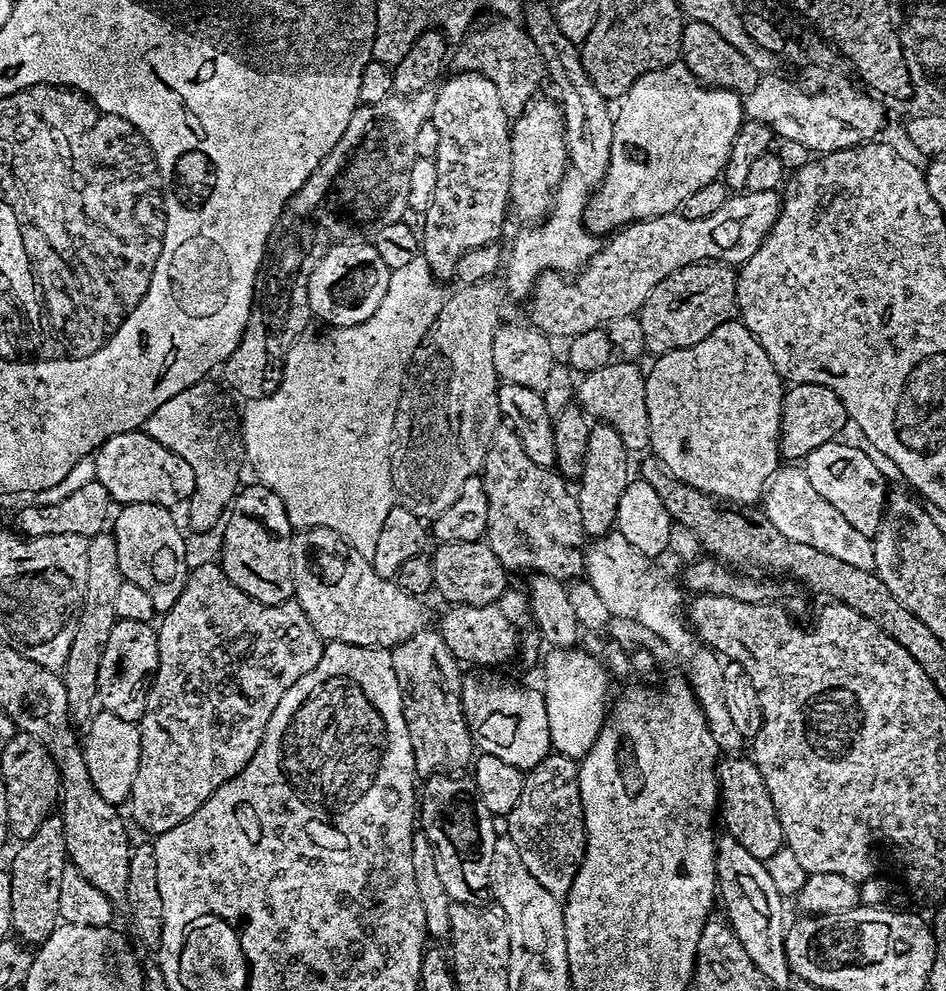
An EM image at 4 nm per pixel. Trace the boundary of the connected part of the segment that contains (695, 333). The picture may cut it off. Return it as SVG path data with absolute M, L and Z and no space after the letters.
M705 262L682 266L682 270L674 270L674 274L662 278L662 282L650 290L638 313L644 348L652 351L652 354L659 354L694 346L718 330L718 326L733 319L737 311L737 275L735 267L719 262Z

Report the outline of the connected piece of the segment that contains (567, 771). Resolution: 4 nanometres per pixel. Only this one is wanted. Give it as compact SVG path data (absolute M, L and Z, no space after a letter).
M549 754L525 775L522 798L514 813L516 832L532 852L537 852L556 871L561 889L567 890L576 877L588 846L580 797L580 766L568 756Z

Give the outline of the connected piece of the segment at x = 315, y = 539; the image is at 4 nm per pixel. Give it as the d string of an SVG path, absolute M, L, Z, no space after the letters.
M308 528L306 534L309 542L312 543L313 554L320 557L316 560L316 576L310 577L305 582L304 588L310 595L316 596L314 623L329 641L341 640L347 644L358 644L367 648L391 650L397 644L406 642L406 638L414 638L414 634L425 631L429 627L428 608L420 601L423 599L416 592L408 592L407 589L401 588L395 579L379 576L372 568L371 559L365 553L363 556L356 549L359 547L352 546L348 552L349 545L345 537L329 528Z

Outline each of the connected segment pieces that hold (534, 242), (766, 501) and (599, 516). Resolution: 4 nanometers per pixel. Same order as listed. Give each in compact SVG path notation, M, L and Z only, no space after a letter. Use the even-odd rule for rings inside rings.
M564 175L552 200L552 210L546 217L546 222L539 226L532 226L512 248L512 257L507 257L506 292L509 297L520 300L529 295L532 285L536 283L537 276L549 270L559 270L565 274L575 273L588 263L589 258L598 251L597 237L593 236L586 223L584 211L590 208L589 185L573 180L571 175ZM556 236L556 240L554 237Z
M788 462L777 468L762 497L762 510L778 526L788 540L802 542L806 546L814 546L814 550L834 554L841 562L850 562L850 566L858 566L858 570L873 571L874 550L868 532L859 532L846 522L844 515L830 501L814 488L814 485L803 467Z
M596 422L591 425L592 433L586 448L583 474L578 478L578 499L582 510L582 526L589 537L599 538L613 531L618 504L630 482L628 476L628 447L622 442L622 434L615 424Z

